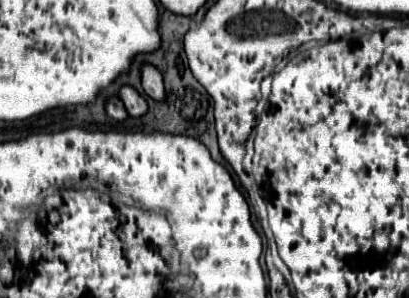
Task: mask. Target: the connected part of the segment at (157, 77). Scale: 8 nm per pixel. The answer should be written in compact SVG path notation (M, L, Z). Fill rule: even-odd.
M145 65L141 69L141 81L145 93L155 99L155 101L165 101L165 87L163 87L163 77L153 65Z

